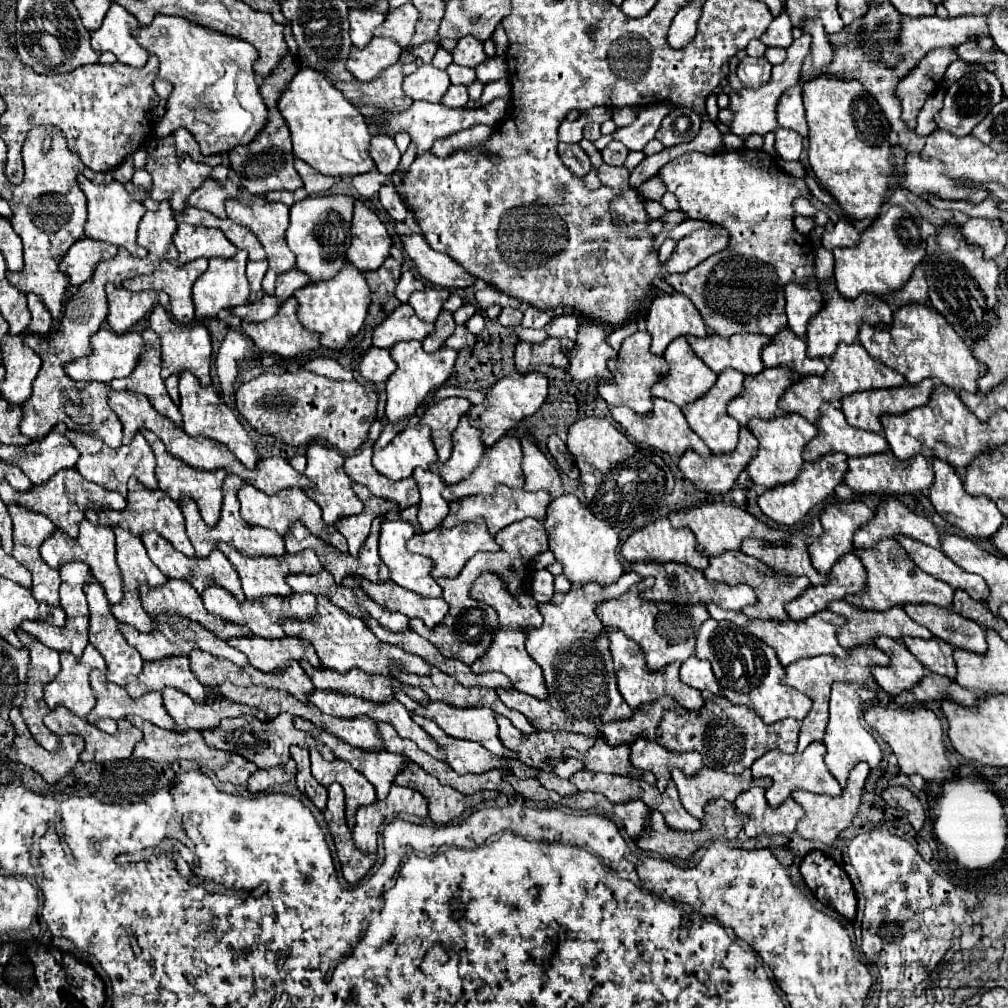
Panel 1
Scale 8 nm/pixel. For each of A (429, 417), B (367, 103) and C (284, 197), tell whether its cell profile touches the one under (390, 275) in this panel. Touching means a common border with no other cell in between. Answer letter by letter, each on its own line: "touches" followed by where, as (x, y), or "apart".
A: apart
B: apart
C: apart

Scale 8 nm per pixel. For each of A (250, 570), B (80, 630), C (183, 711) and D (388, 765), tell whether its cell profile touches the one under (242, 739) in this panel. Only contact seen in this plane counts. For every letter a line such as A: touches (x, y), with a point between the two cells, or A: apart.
A: apart
B: apart
C: touches (235, 717)
D: touches (298, 728)

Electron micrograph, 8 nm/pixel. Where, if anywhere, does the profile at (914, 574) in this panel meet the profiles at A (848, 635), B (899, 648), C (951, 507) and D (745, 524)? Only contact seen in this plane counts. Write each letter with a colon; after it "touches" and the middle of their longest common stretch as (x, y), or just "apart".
A: touches (870, 610)
B: apart
C: apart
D: apart

